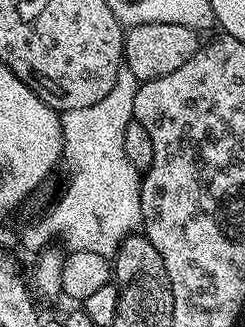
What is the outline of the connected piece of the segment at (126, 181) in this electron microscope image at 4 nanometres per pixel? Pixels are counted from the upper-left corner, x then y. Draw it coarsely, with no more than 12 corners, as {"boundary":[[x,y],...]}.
{"boundary":[[116,78],[116,124],[60,115],[72,176],[20,239],[115,256],[141,221],[123,138],[140,80]]}

